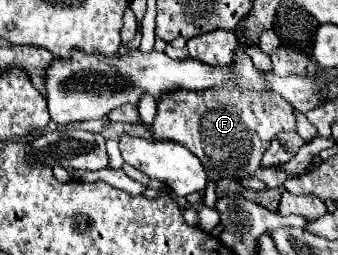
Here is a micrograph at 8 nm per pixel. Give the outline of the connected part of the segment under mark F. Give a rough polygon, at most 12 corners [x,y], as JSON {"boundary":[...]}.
{"boundary":[[234,52],[236,84],[158,100],[152,140],[190,148],[212,180],[262,166],[292,104]]}

